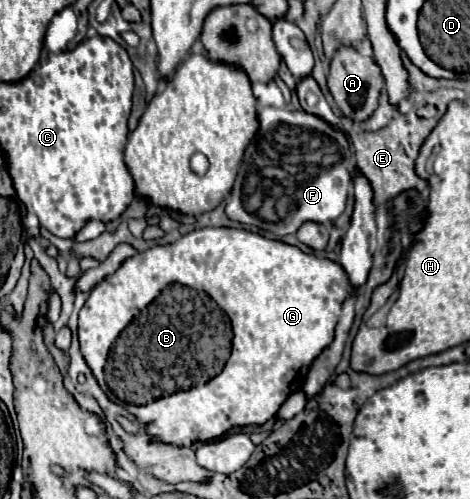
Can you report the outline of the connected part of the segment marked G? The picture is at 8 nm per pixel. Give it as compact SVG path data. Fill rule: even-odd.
M243 228L196 229L183 235L175 243L155 245L147 251L135 253L133 257L123 261L123 265L113 275L105 277L99 285L95 285L83 309L79 311L79 325L77 325L79 349L85 363L91 367L99 387L105 391L105 395L111 401L123 405L129 413L133 413L145 425L145 433L149 437L165 445L191 447L197 441L219 439L233 427L267 423L291 393L301 391L309 365L333 341L335 325L341 315L343 301L345 297L349 297L349 289L351 289L349 277L345 277L345 269L341 269L337 261L303 253L299 247L287 245L283 241L267 239L259 233L251 233ZM169 283L181 283L185 287L207 293L227 313L233 327L231 357L227 359L223 371L211 381L207 381L205 385L193 387L189 391L177 391L173 395L155 399L147 405L135 407L121 403L117 397L113 397L113 393L109 393L103 381L103 367L107 361L107 353L115 343L115 339L119 337L119 333L131 323L131 319L141 309L145 309Z

